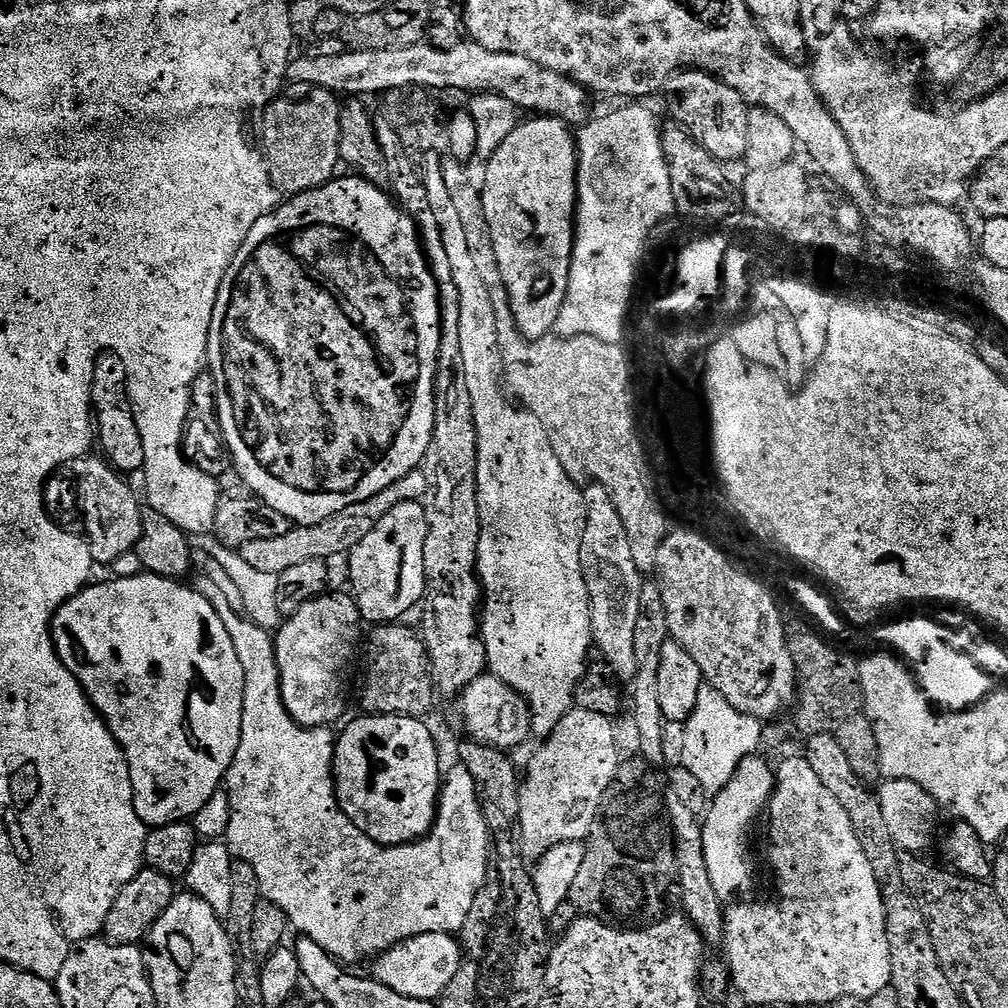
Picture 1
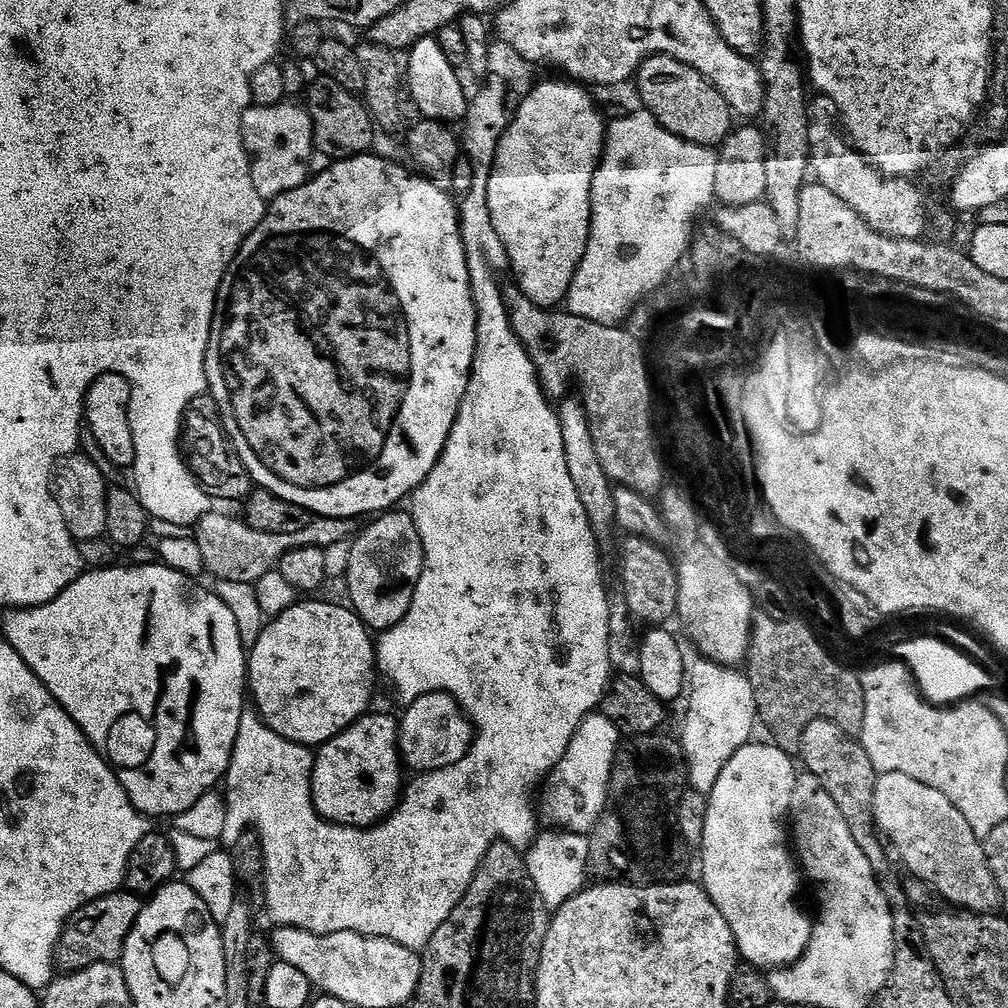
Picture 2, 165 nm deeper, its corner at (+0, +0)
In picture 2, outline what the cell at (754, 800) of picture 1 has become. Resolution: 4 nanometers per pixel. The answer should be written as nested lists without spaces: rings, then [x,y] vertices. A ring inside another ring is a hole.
[[[749,742],[742,746],[732,758],[722,768],[718,775],[712,792],[707,794],[708,809],[706,810],[705,836],[700,856],[700,872],[704,875],[702,886],[707,890],[709,898],[714,902],[718,910],[722,910],[722,918],[730,922],[730,930],[736,939],[736,950],[741,961],[747,962],[751,967],[761,970],[775,970],[778,968],[787,968],[795,960],[803,956],[806,946],[812,937],[812,925],[814,923],[811,915],[804,913],[804,908],[800,905],[800,880],[802,881],[802,872],[794,859],[793,849],[790,847],[790,832],[786,827],[786,821],[789,819],[790,798],[794,794],[794,782],[798,775],[798,768],[792,765],[793,757],[781,748],[777,748],[771,742],[765,744],[756,744]]]

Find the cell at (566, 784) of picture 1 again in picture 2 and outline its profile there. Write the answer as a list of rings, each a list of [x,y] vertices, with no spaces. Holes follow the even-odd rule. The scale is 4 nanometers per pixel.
[[[602,714],[587,716],[582,726],[578,726],[566,754],[562,754],[562,762],[558,762],[558,766],[542,785],[538,816],[543,823],[544,820],[548,823],[549,829],[591,833],[608,801],[612,767],[621,743],[622,733],[616,729],[614,722],[610,722],[610,718]]]

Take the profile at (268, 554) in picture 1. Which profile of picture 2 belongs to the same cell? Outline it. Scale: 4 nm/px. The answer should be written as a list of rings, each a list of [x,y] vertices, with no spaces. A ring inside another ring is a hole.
[[[213,510],[194,526],[194,539],[202,552],[205,571],[217,581],[242,582],[255,585],[266,574],[272,572],[281,558],[298,548],[326,548],[344,540],[349,541],[358,530],[357,521],[350,519],[313,517],[313,520],[295,534],[268,533],[254,529],[243,519],[232,518]]]

